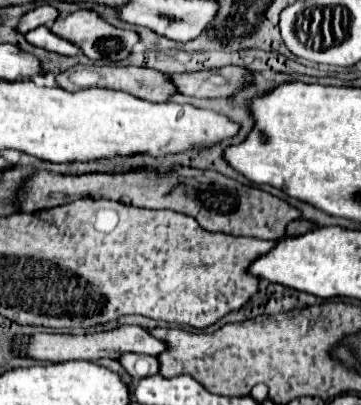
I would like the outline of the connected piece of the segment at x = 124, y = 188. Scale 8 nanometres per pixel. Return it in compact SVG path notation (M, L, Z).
M177 168L167 176L155 176L153 172L127 172L127 174L85 174L85 176L61 176L51 172L37 172L27 180L21 194L21 212L39 212L69 204L79 198L93 200L117 200L137 208L173 210L193 216L199 226L209 232L227 232L231 236L255 236L261 240L279 240L285 236L289 222L299 220L301 212L285 200L267 194L255 186L245 186L219 172Z

